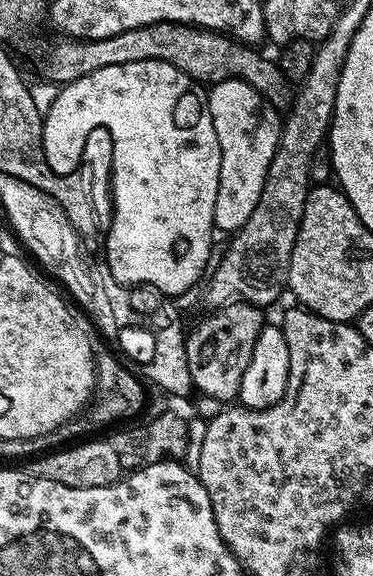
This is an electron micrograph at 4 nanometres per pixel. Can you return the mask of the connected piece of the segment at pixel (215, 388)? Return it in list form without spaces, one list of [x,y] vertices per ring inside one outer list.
[[[238,301],[210,310],[208,314],[194,331],[192,328],[188,332],[185,340],[187,365],[194,388],[202,396],[215,398],[218,404],[225,405],[237,399],[239,381],[243,381],[243,372],[251,362],[251,349],[255,349],[259,333],[267,326],[266,312],[256,303]]]

